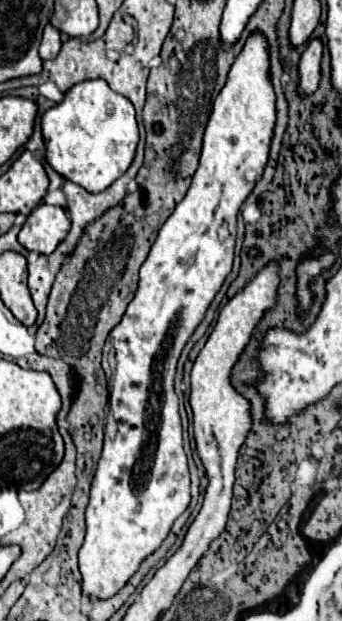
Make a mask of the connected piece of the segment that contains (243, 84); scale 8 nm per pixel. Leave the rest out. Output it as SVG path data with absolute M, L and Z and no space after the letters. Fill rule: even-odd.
M254 33L248 37L242 53L236 57L230 73L228 73L228 81L224 85L224 89L220 91L220 95L214 101L212 107L212 115L208 119L208 127L204 131L204 143L202 143L202 155L200 155L200 167L192 179L192 185L186 193L186 197L176 205L174 213L164 221L164 225L158 231L158 237L148 253L148 259L142 263L140 267L140 281L138 281L138 289L134 299L128 303L126 313L122 317L122 321L110 331L106 345L104 345L104 359L102 359L102 369L106 373L106 381L108 381L108 417L106 417L106 427L104 427L104 451L102 457L98 461L98 469L92 481L92 491L90 491L90 503L86 509L86 539L84 545L80 549L80 573L82 573L82 591L88 597L112 597L118 589L124 587L124 583L134 575L134 571L140 567L140 563L154 553L162 541L166 539L166 535L172 529L172 523L176 521L176 517L180 517L186 507L190 505L190 475L188 475L188 465L186 465L186 453L182 449L182 421L180 421L180 413L178 413L178 397L174 393L174 373L176 373L176 363L180 357L180 351L184 349L186 341L190 339L190 335L194 333L194 329L200 325L200 321L206 315L208 305L212 303L214 295L220 291L224 279L228 277L228 273L232 271L232 259L234 259L234 243L236 243L236 215L244 203L244 199L248 197L248 193L252 191L254 183L262 177L262 171L266 167L268 161L268 151L270 151L270 141L274 135L274 123L276 123L276 95L270 83L270 63L268 63L268 45L266 39L260 33ZM248 169L256 171L256 179L248 181L244 177L244 173Z

